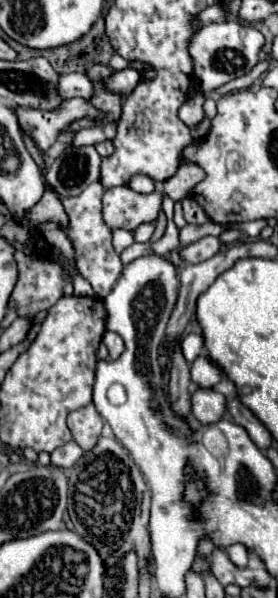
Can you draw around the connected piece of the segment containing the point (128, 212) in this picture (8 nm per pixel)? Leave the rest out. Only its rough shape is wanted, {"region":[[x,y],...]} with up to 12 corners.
{"region":[[130,187],[104,193],[110,229],[134,231],[156,221],[162,193],[142,195]]}

